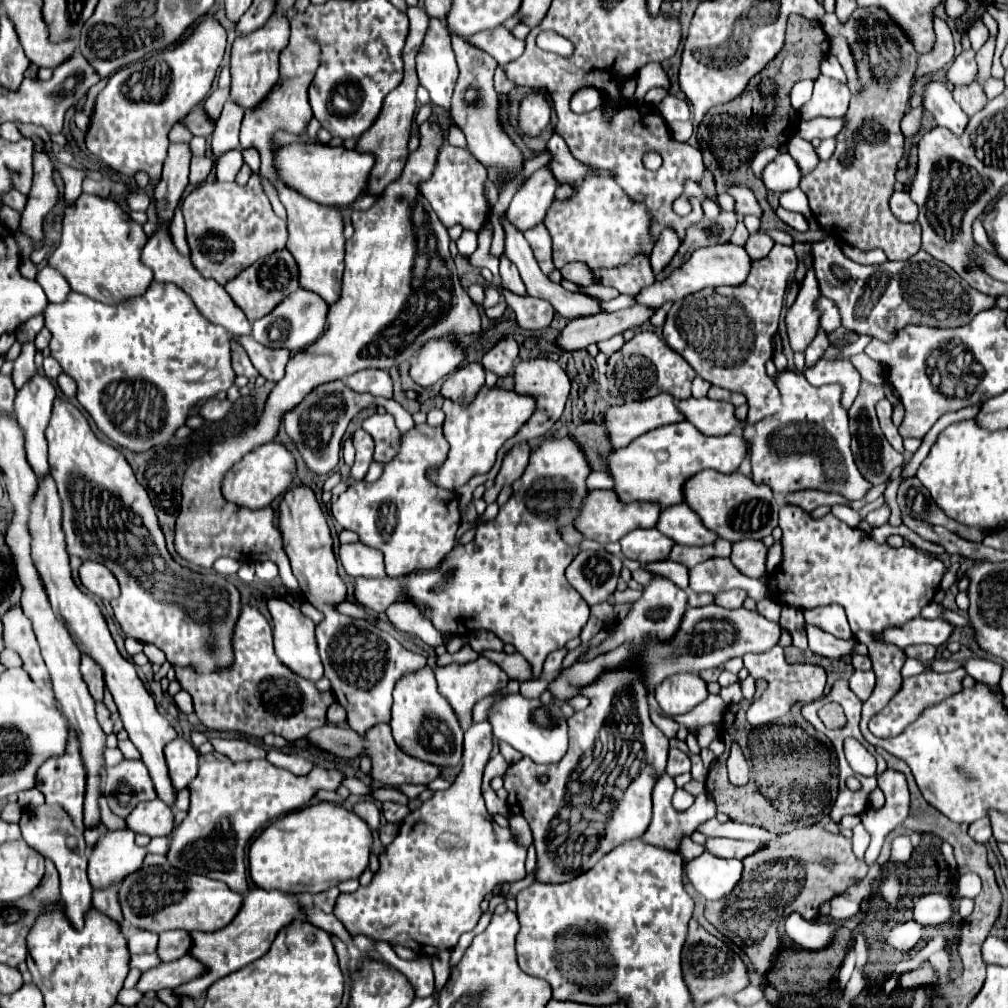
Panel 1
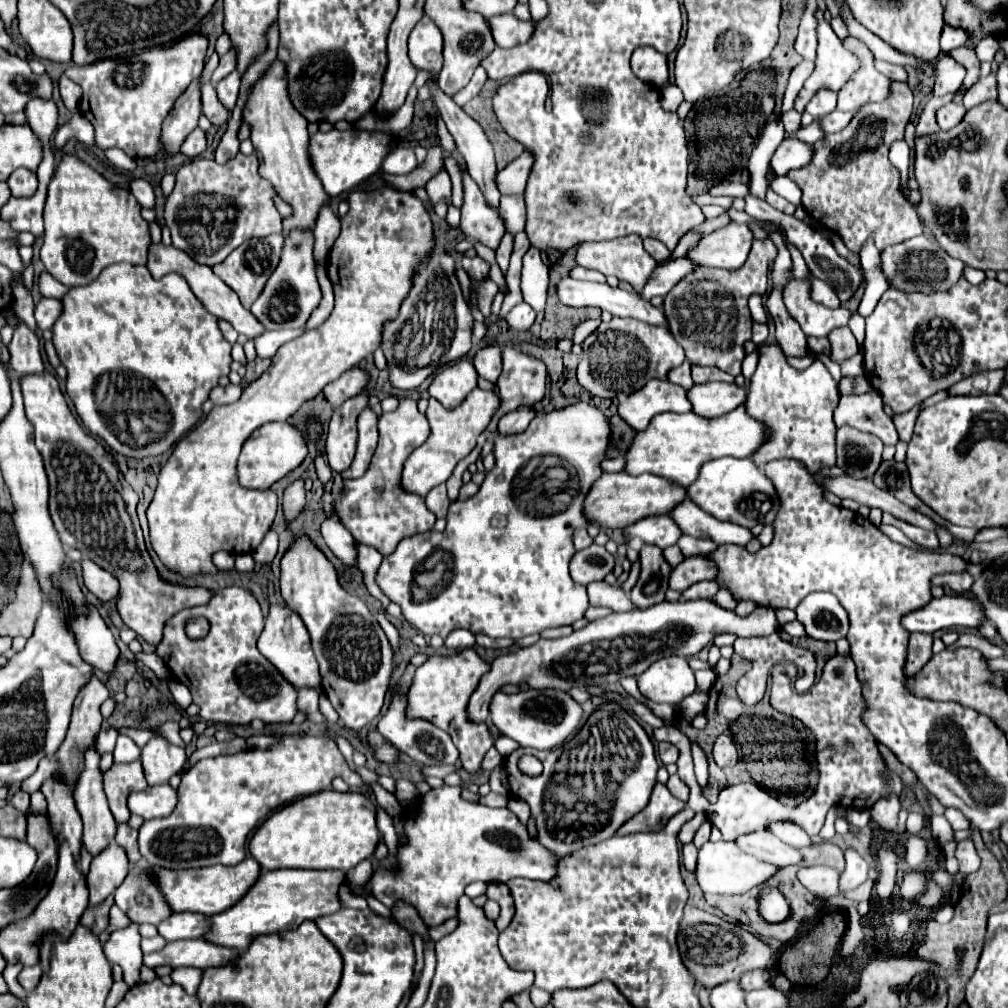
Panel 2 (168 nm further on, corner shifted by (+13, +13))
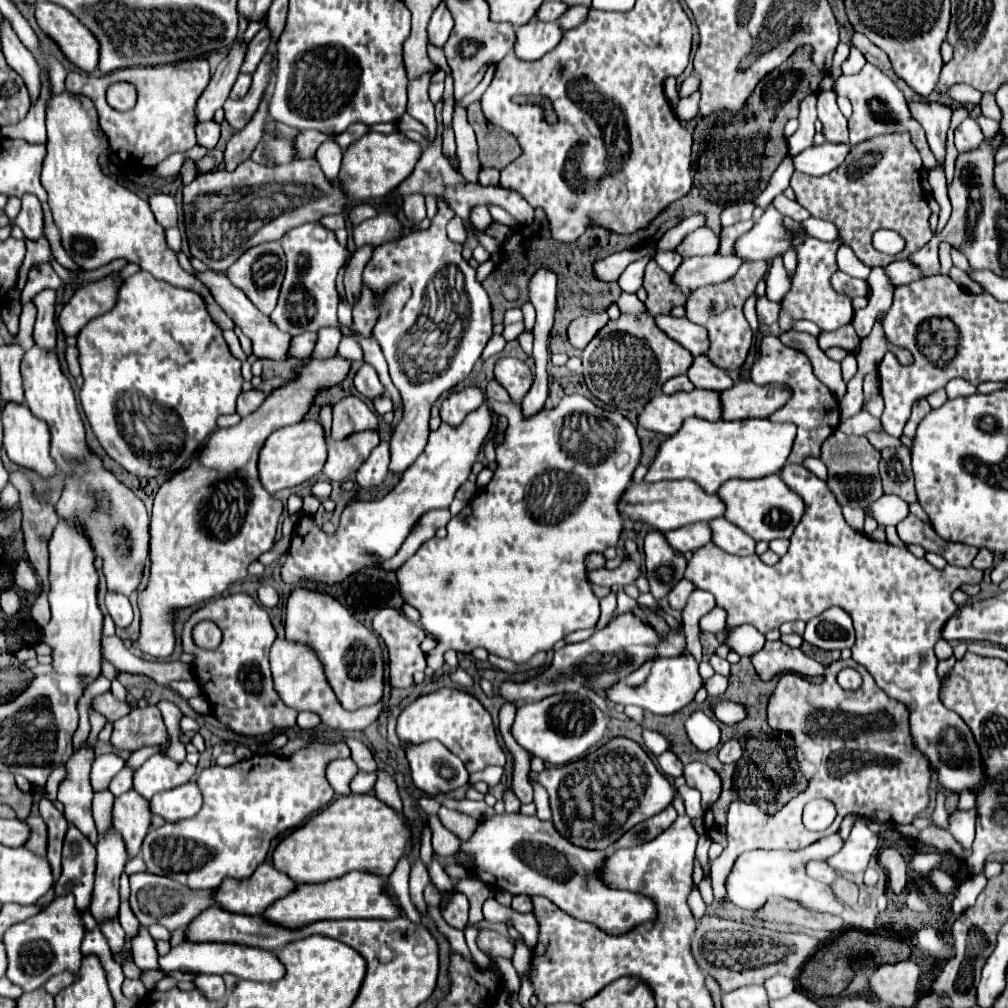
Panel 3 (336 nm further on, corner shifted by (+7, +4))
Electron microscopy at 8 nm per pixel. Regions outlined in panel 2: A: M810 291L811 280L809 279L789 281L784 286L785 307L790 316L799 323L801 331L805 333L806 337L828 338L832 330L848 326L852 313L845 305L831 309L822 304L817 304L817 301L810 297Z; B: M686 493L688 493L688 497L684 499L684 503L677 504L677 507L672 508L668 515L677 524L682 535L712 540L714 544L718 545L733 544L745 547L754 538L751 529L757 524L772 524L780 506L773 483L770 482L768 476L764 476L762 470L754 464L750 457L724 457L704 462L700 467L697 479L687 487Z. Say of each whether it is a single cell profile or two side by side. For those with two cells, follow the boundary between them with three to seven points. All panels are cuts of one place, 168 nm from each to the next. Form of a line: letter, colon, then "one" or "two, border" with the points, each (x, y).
A: one
B: two, border (687, 498), (694, 501), (704, 511), (719, 519), (732, 521), (750, 529)

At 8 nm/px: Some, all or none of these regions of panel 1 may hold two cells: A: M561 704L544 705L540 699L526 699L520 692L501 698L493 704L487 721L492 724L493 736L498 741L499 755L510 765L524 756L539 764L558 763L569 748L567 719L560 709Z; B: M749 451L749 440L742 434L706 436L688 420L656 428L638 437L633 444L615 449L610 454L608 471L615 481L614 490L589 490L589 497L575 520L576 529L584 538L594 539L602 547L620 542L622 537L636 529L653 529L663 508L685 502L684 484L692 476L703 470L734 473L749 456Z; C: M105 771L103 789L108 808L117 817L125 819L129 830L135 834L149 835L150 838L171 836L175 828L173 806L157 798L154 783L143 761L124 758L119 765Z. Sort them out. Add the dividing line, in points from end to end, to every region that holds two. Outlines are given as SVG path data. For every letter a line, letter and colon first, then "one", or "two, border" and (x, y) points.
A: two, border (498, 741), (507, 742), (524, 755)
B: two, border (614, 490), (623, 501), (636, 499), (654, 500), (663, 507)
C: two, border (157, 798), (141, 801), (124, 818)

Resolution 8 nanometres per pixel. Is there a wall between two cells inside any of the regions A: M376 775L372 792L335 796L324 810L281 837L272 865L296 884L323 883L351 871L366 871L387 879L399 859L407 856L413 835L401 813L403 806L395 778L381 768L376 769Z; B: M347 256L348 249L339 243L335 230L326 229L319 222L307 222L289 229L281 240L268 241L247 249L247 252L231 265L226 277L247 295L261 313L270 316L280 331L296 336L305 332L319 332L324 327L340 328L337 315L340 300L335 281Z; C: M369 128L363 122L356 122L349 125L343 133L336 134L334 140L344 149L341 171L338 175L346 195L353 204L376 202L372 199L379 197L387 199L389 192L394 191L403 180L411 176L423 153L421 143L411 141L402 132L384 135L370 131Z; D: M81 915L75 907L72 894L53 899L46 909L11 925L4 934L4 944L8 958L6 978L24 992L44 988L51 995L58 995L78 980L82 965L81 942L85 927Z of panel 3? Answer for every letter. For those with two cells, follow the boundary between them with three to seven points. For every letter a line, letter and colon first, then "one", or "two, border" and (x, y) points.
A: two, border (371, 793), (386, 803), (400, 811)
B: two, border (280, 240), (285, 258), (285, 271), (276, 305), (270, 312), (270, 315)
C: two, border (370, 132), (367, 132), (344, 149)
D: two, border (76, 975), (69, 971), (54, 974), (43, 985), (44, 987)

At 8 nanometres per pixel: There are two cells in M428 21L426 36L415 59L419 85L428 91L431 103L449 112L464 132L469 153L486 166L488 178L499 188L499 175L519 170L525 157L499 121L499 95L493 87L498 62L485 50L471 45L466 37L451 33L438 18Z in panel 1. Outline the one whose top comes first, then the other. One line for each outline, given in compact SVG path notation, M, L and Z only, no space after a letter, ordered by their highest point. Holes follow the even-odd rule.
M430 18L421 49L415 59L419 85L430 94L430 102L447 112L452 108L453 91L459 76L455 53L451 46L451 32L438 18Z
M451 33L451 46L455 53L459 76L453 91L452 108L449 111L459 129L467 139L468 150L475 160L486 166L488 178L500 187L499 175L507 171L519 170L524 155L506 134L499 121L499 95L493 87L493 77L498 62L485 50L471 45L466 37Z

